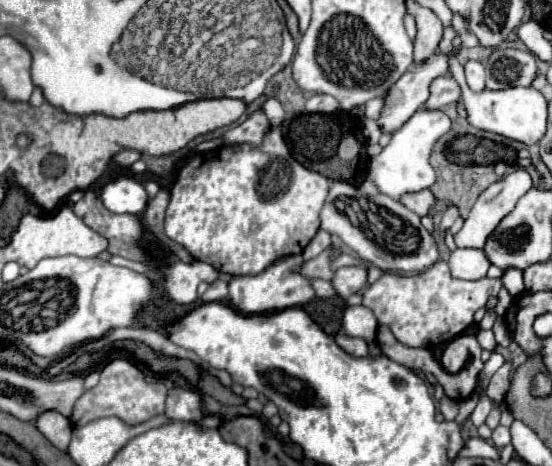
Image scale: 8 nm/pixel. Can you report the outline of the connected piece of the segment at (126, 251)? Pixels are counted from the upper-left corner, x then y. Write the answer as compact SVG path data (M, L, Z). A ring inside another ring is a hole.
M87 190L85 196L73 204L73 212L97 234L109 240L107 250L111 254L119 254L123 258L145 262L145 254L141 254L139 238L141 238L141 222L133 214L113 214L103 202Z

